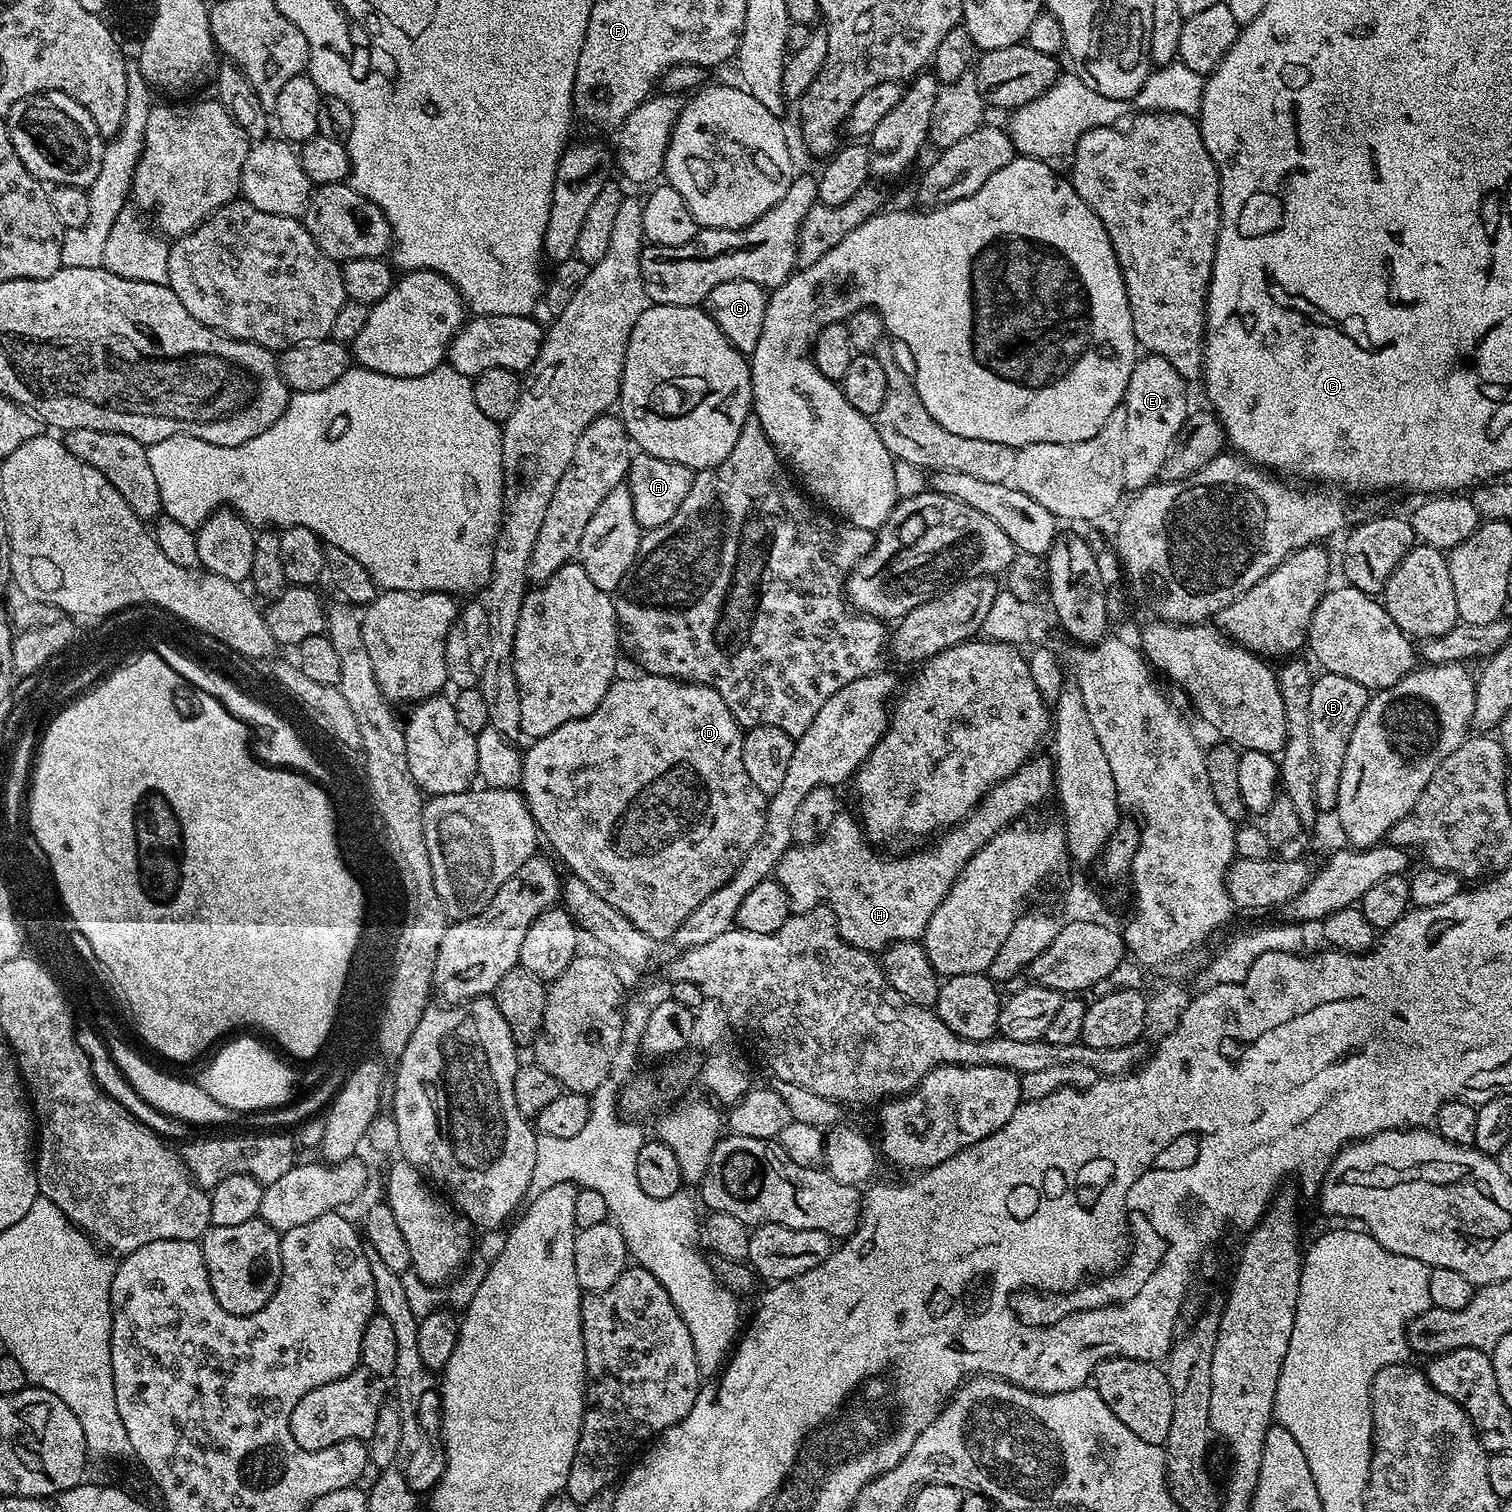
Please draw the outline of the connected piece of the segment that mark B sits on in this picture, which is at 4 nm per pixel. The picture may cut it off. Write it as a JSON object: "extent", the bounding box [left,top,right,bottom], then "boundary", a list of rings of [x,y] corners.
{"extent":[1310,672,1369,813],"boundary":[[[1324,672],[1317,675],[1310,690],[1310,737],[1313,742],[1314,760],[1317,763],[1317,773],[1314,781],[1314,798],[1321,813],[1331,813],[1338,802],[1338,782],[1342,778],[1342,762],[1346,758],[1346,746],[1350,742],[1350,734],[1354,734],[1354,726],[1368,705],[1369,689],[1358,682],[1350,682],[1350,678],[1342,678],[1333,672]]]}

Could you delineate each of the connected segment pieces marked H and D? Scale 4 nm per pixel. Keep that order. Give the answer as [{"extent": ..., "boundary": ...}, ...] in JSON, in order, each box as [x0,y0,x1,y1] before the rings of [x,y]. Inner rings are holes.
[{"extent":[774,754,1054,954],"boundary":[[[1040,754],[1029,759],[1014,775],[994,785],[967,818],[941,831],[931,841],[933,844],[929,848],[924,848],[921,852],[912,852],[909,856],[900,856],[897,860],[887,860],[886,857],[879,856],[876,853],[879,851],[868,843],[868,837],[864,835],[859,819],[851,811],[841,811],[830,822],[830,830],[826,830],[822,838],[818,838],[813,844],[796,844],[788,848],[778,862],[774,878],[784,887],[791,911],[799,914],[809,912],[811,908],[820,904],[826,905],[834,914],[841,938],[863,952],[880,954],[891,944],[920,940],[930,918],[934,918],[934,910],[942,906],[942,898],[946,898],[946,894],[962,874],[966,862],[970,862],[970,858],[974,858],[974,854],[978,854],[978,850],[982,850],[982,846],[986,846],[986,842],[990,842],[994,834],[1007,828],[1012,821],[1021,819],[1027,813],[1024,812],[1027,808],[1036,808],[1047,796],[1053,795],[1054,764],[1047,755],[1045,756]]]},{"extent":[518,674,769,942],"boundary":[[[639,674],[640,676],[632,676],[629,680],[617,678],[612,681],[610,690],[606,690],[606,698],[602,698],[602,702],[590,714],[586,714],[582,718],[574,718],[570,722],[566,722],[562,726],[558,726],[558,730],[550,730],[550,734],[535,737],[531,741],[532,744],[523,753],[522,774],[518,785],[519,791],[522,793],[524,800],[528,803],[530,814],[534,818],[539,835],[548,839],[548,844],[554,851],[560,855],[559,863],[569,869],[571,875],[582,878],[582,882],[586,882],[586,886],[590,886],[590,890],[594,890],[594,894],[599,894],[601,898],[606,898],[606,902],[610,902],[610,906],[614,906],[614,910],[618,910],[626,916],[638,928],[642,930],[642,934],[649,936],[653,942],[660,942],[667,938],[675,937],[678,926],[682,926],[682,922],[686,922],[686,918],[690,918],[690,914],[694,914],[694,910],[698,910],[701,902],[706,902],[706,898],[710,898],[710,894],[714,894],[721,888],[726,881],[736,871],[738,866],[746,858],[746,854],[750,854],[750,846],[754,846],[754,842],[758,842],[758,838],[762,835],[762,826],[766,823],[766,810],[768,809],[769,797],[762,794],[762,790],[758,790],[758,786],[754,786],[754,782],[750,782],[750,778],[746,775],[746,766],[742,766],[742,738],[744,732],[740,727],[740,723],[734,718],[734,714],[730,714],[730,706],[726,706],[726,702],[722,702],[722,694],[718,694],[718,690],[714,690],[705,684],[690,684],[683,680],[673,680],[670,676],[650,676],[647,674]]]}]

